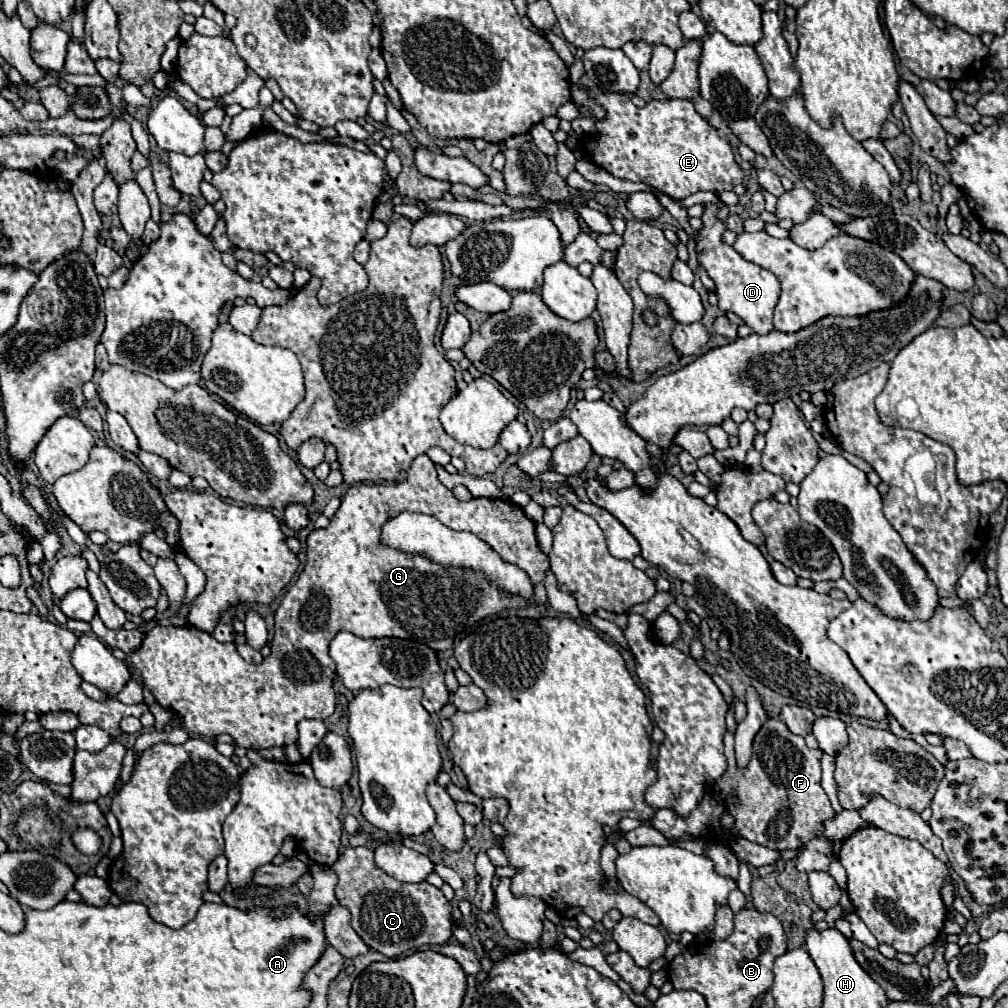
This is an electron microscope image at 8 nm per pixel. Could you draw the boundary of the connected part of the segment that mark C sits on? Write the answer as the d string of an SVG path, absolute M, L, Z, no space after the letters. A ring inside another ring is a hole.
M347 848L331 866L339 876L337 900L351 912L351 926L363 942L387 958L397 958L421 946L445 944L453 936L451 904L443 892L429 882L403 884L377 868L369 848Z

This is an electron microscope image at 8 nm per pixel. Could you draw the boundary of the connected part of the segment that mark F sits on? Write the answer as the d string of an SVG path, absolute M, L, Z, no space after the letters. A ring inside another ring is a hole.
M767 718L761 730L757 732L753 740L753 756L751 762L745 768L739 768L733 760L733 744L731 744L731 732L725 732L723 738L725 744L725 756L727 756L727 770L721 778L717 778L717 788L721 798L737 796L737 802L727 804L727 814L735 818L735 832L737 836L761 844L771 850L785 850L785 848L801 848L805 842L815 838L819 830L823 828L823 822L833 818L835 810L821 788L821 750L811 750L801 736L795 736L779 718Z

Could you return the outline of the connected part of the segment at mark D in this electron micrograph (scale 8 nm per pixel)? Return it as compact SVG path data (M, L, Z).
M707 204L701 216L703 230L699 232L699 242L697 242L699 264L707 270L707 274L717 286L717 300L719 300L717 306L721 310L735 312L753 332L769 334L773 330L773 308L781 294L779 280L769 270L753 262L747 262L731 246L725 246L721 242L721 234L725 232L725 226L723 226L723 220L717 218L717 210L719 208L715 204Z

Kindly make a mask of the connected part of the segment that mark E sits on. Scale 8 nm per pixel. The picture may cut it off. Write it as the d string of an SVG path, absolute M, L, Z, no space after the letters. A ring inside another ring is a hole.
M581 86L599 106L605 108L605 118L593 118L591 110L587 106L577 106L579 116L581 118L589 118L597 132L591 136L583 138L583 148L581 152L599 168L603 168L605 172L609 172L611 176L619 178L619 180L629 180L629 182L645 182L653 188L657 188L659 192L675 198L675 200L683 200L689 194L695 194L699 190L729 190L735 194L743 194L745 186L743 186L743 172L735 162L731 144L721 138L717 134L717 130L705 120L701 118L691 100L651 100L645 104L645 108L637 108L631 98L627 94L611 94L611 92L601 92L601 90L593 90L587 86Z

